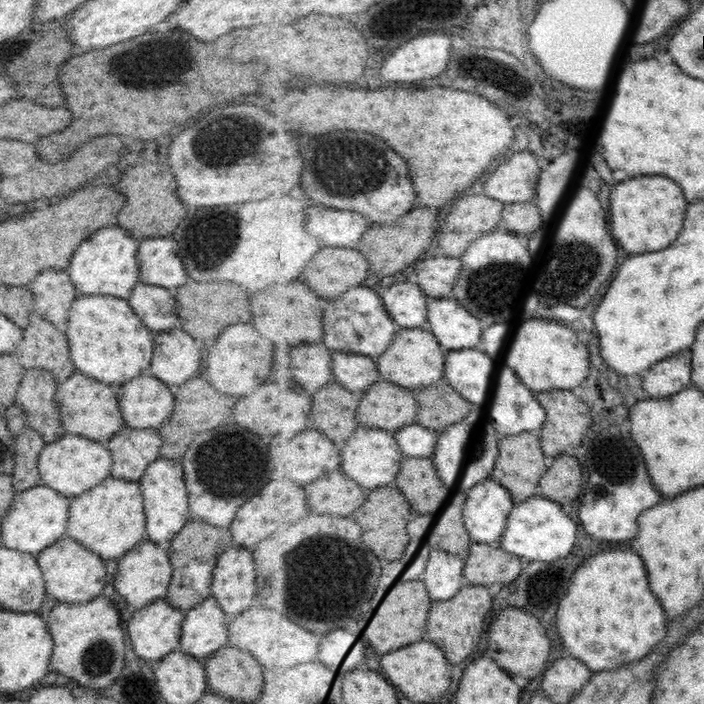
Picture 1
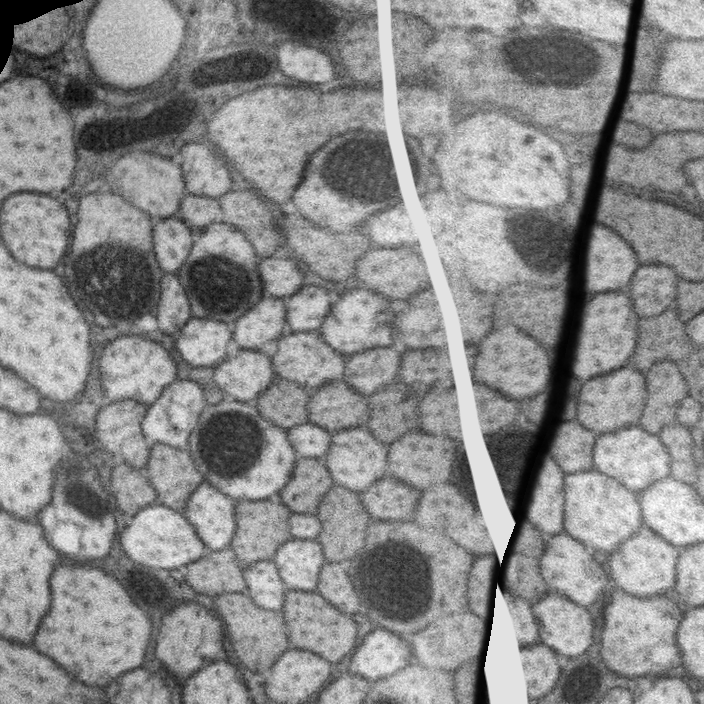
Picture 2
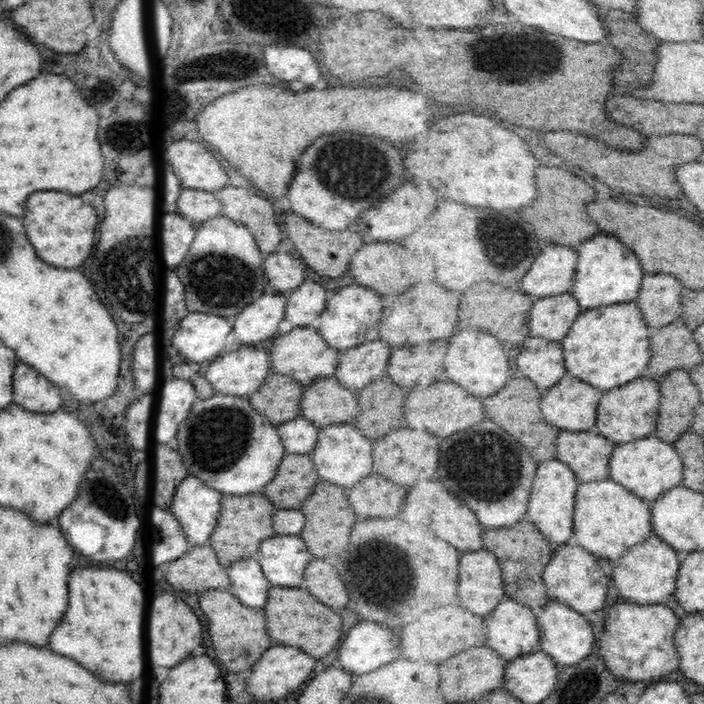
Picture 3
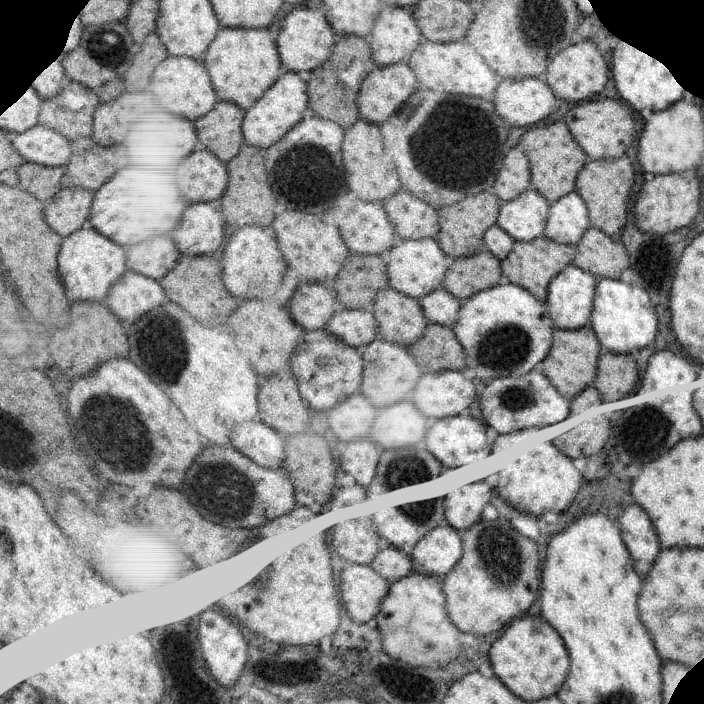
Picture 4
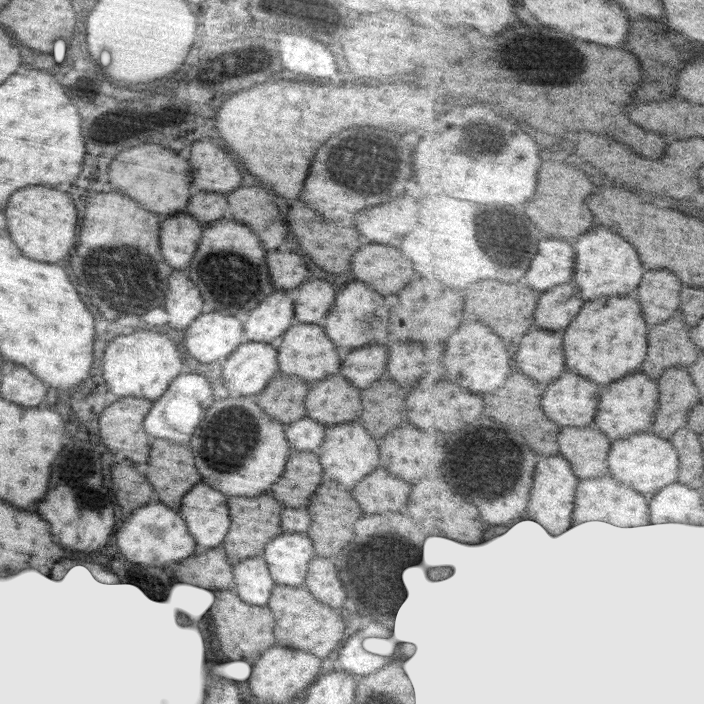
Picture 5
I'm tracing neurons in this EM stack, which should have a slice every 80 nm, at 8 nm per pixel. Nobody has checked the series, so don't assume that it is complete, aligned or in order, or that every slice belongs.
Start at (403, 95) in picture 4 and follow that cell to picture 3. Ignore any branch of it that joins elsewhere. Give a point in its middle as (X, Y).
(482, 585)

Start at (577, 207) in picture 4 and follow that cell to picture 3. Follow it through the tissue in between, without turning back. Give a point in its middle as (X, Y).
(249, 585)

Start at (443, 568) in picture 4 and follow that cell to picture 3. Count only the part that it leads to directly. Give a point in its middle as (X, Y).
(170, 235)

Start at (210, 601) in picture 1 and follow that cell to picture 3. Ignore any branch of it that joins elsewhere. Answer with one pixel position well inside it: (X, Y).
(513, 630)

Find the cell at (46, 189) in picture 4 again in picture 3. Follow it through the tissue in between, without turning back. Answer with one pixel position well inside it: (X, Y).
(700, 307)

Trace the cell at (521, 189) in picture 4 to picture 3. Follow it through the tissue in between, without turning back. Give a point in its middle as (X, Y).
(318, 578)

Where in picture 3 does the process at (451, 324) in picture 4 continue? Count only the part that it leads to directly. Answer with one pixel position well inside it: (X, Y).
(299, 436)

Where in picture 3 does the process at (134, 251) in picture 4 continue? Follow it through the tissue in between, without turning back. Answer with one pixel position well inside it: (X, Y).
(551, 317)

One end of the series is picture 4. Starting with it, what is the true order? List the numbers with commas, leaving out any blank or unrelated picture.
4, 1, 5, 2, 3

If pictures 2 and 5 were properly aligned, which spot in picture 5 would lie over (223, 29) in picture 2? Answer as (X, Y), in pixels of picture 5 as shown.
(230, 26)

